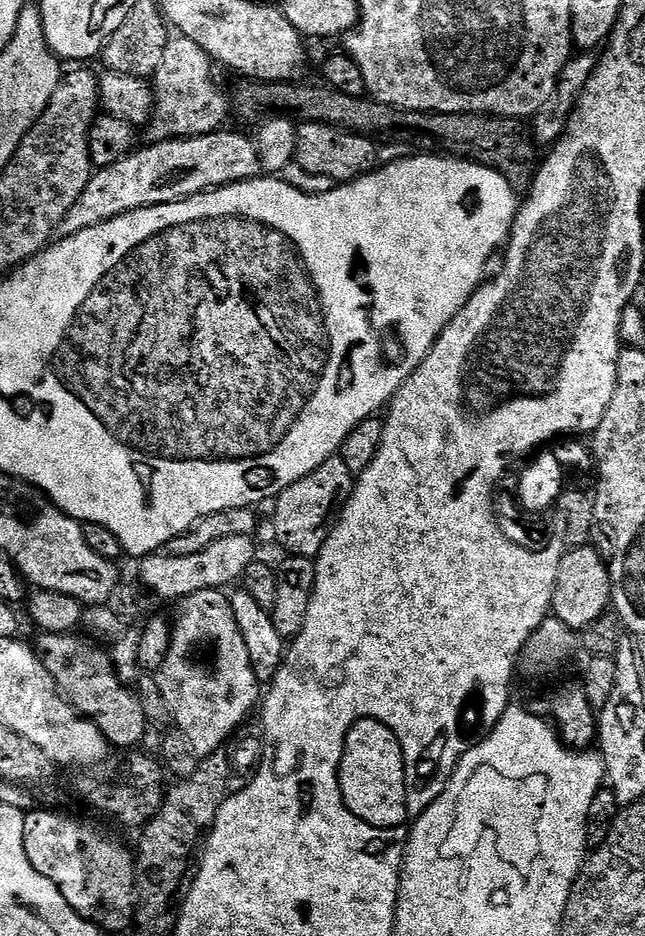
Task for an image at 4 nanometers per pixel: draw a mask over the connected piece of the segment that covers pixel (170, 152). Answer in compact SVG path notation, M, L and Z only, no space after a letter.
M224 131L152 142L147 145L149 148L133 150L126 158L93 171L90 182L61 221L59 235L73 236L103 220L113 220L139 208L169 204L225 184L253 179L261 171L255 139L240 132Z

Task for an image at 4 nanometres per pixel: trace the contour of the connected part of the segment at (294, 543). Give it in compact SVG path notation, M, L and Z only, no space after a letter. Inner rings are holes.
M339 454L322 462L322 466L306 474L306 478L298 478L298 482L286 486L286 490L275 497L276 513L272 516L272 528L276 531L277 542L285 548L283 551L293 556L319 556L328 537L330 521L350 498L353 487L354 473Z

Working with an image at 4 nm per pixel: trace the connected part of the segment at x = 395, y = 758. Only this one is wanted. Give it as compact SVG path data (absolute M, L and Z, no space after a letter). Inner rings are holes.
M360 724L352 736L344 739L342 754L342 796L348 796L348 804L352 804L364 820L372 820L372 824L384 824L388 828L396 828L396 820L404 823L404 768L400 768L397 742L396 733L380 728L380 724Z

